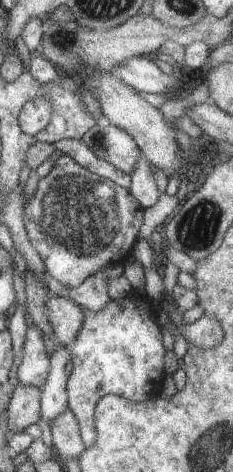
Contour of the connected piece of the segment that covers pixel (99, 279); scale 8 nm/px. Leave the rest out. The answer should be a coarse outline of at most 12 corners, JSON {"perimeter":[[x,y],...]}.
{"perimeter":[[119,265],[66,287],[45,269],[44,283],[53,297],[65,297],[89,310],[101,310],[112,298],[111,277]]}

